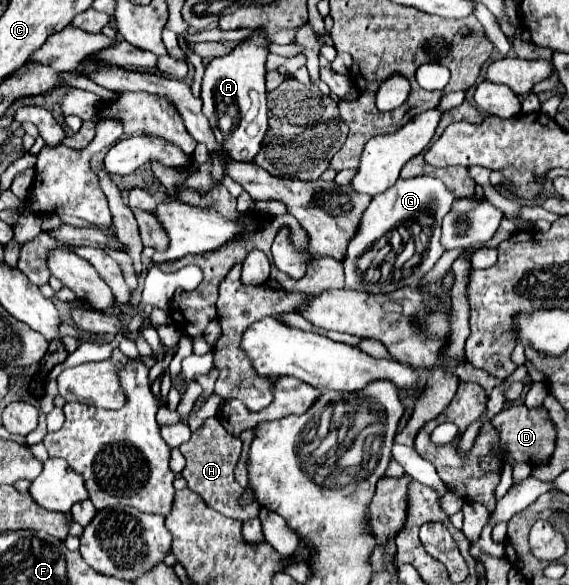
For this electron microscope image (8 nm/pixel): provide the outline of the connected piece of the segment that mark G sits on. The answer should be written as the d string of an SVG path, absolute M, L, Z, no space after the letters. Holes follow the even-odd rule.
M419 176L419 178L409 178L403 180L399 178L389 190L385 190L379 196L373 196L367 212L361 218L361 226L351 238L349 248L347 248L347 258L343 260L345 268L345 288L355 288L355 290L365 290L365 292L393 292L401 286L415 286L421 282L421 278L435 266L435 262L443 254L443 246L439 242L441 238L441 220L443 216L451 210L453 202L459 200L459 196L451 194L443 182L431 176ZM385 236L387 242L405 242L405 246L399 246L393 250L393 264L391 264L391 274L387 278L379 278L375 284L367 284L357 268L357 260L381 238ZM415 246L415 254L409 254L411 248Z

